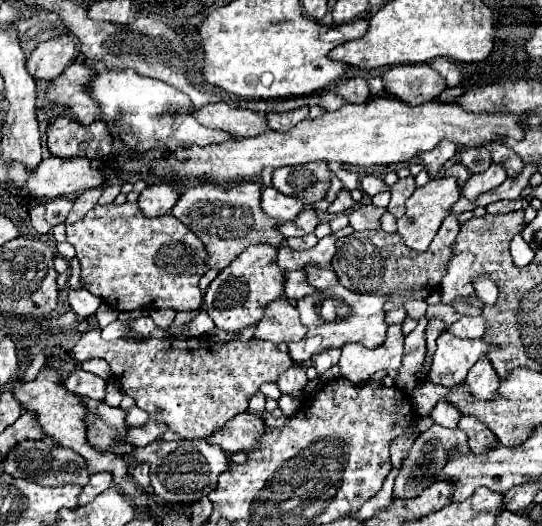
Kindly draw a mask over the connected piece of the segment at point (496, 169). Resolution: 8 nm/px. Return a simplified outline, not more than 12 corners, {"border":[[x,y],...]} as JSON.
{"border":[[492,164],[472,174],[462,186],[462,196],[476,200],[506,180],[502,166]]}

